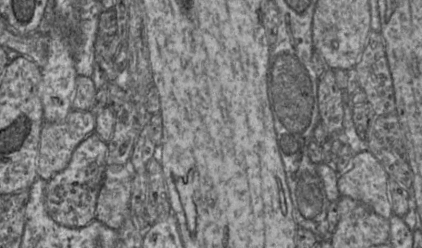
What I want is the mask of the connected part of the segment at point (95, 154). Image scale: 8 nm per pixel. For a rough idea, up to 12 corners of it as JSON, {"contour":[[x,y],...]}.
{"contour":[[94,131],[45,188],[59,225],[96,220],[107,143]]}

